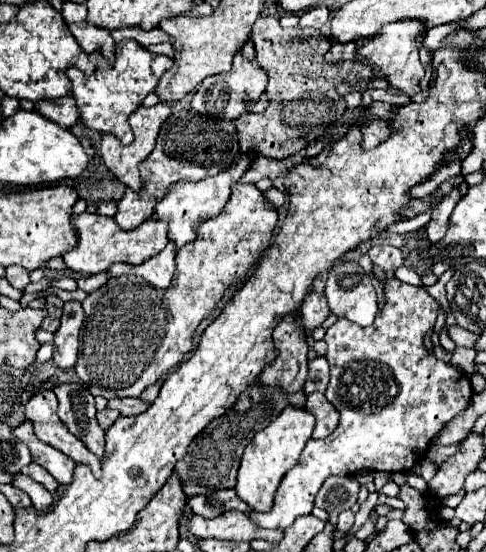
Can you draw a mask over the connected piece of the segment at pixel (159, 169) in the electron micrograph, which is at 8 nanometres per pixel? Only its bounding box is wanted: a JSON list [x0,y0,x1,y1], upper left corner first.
[115,96,239,230]

